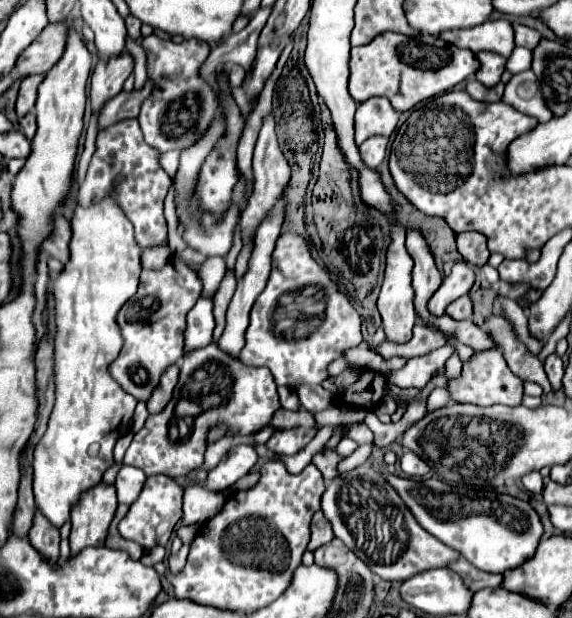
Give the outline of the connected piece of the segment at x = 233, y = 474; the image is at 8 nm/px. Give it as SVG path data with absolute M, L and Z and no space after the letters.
M239 444L235 448L231 448L221 462L217 464L217 468L213 468L205 482L203 488L213 490L213 492L223 492L227 488L231 488L239 478L243 478L257 462L257 452L253 446L249 444Z

